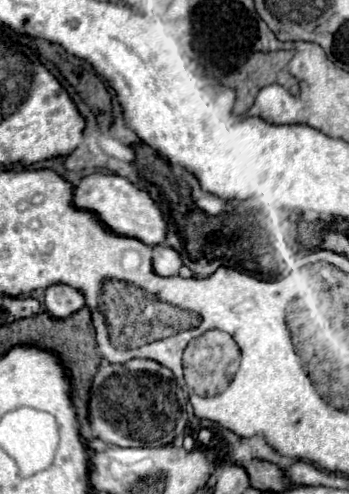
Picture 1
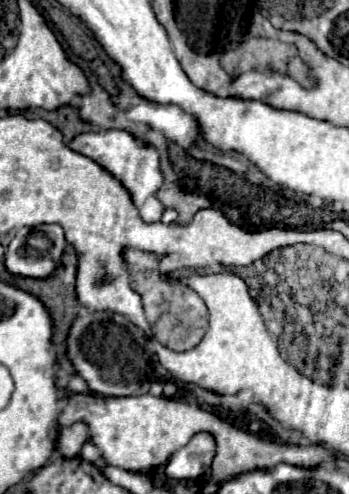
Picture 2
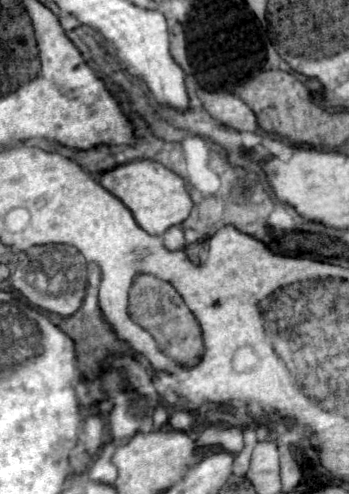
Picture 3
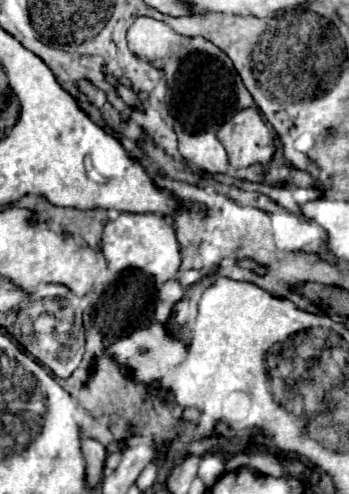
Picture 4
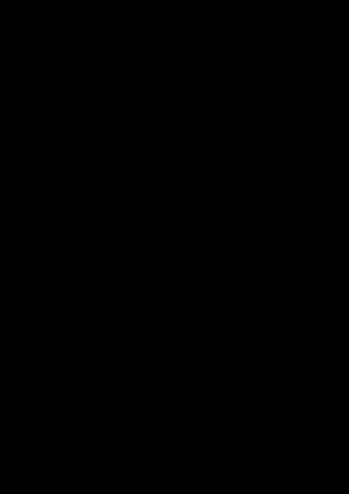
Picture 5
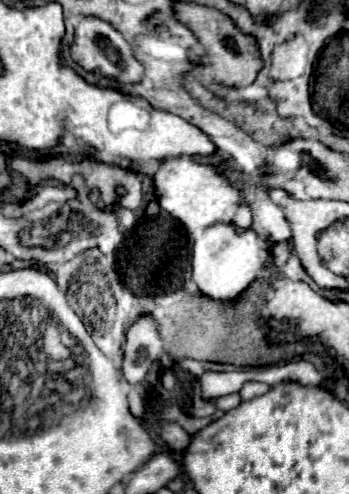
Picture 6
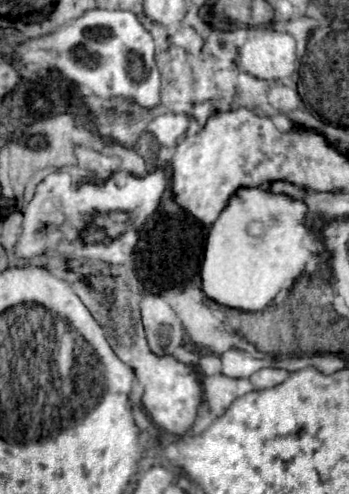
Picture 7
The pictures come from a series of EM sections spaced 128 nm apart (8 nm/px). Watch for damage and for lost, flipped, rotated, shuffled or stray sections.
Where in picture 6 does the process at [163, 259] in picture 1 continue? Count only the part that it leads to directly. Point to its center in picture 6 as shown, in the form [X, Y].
[224, 265]

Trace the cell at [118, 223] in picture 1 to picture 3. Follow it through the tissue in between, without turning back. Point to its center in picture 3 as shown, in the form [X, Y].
[157, 196]

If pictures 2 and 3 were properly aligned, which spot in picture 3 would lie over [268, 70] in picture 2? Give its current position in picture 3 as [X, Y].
[282, 106]

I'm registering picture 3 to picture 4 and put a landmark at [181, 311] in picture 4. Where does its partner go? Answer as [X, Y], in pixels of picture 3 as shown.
[194, 260]

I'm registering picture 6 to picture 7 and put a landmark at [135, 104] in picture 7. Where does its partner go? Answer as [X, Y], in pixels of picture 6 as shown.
[131, 112]

